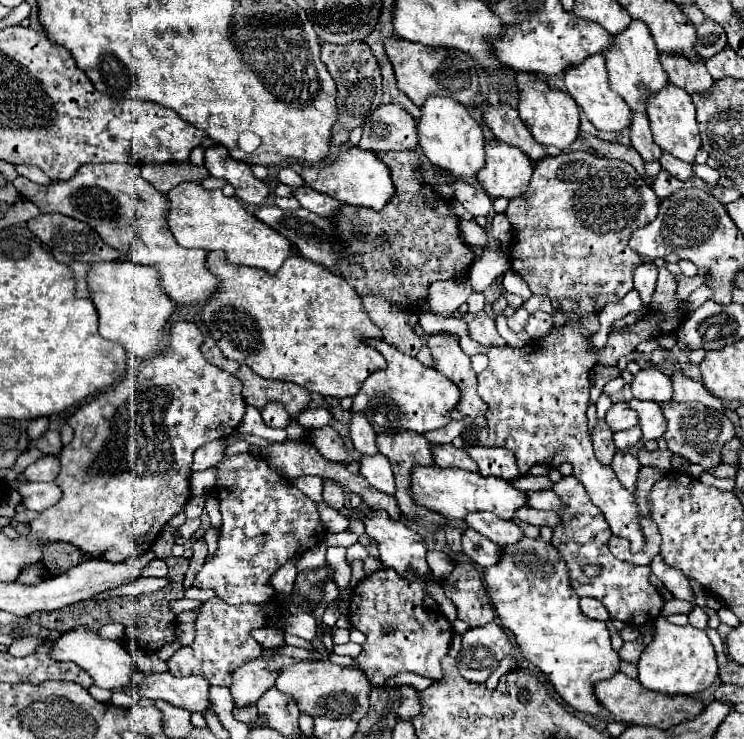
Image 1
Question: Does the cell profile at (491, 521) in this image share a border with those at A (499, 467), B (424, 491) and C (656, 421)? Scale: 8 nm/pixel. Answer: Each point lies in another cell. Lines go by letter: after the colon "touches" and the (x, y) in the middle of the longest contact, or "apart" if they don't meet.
A: apart
B: touches (490, 513)
C: apart

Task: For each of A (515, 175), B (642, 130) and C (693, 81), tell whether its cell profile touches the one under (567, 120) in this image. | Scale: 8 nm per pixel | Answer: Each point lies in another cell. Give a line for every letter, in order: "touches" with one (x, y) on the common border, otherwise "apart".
A: apart
B: apart
C: apart

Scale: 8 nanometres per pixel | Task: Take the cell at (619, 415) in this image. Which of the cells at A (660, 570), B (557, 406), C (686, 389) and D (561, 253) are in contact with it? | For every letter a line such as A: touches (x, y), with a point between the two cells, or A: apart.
A: apart
B: apart
C: apart
D: apart

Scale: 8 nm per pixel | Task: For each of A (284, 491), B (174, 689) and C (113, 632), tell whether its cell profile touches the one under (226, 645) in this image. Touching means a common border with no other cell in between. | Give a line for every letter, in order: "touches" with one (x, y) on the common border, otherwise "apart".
A: touches (236, 604)
B: touches (191, 674)
C: apart

